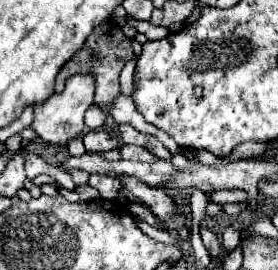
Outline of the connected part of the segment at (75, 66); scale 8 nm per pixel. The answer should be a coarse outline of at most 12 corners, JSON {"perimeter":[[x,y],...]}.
{"perimeter":[[113,22],[99,24],[61,68],[55,92],[75,74],[95,78],[95,104],[119,98],[119,72],[131,40]]}

